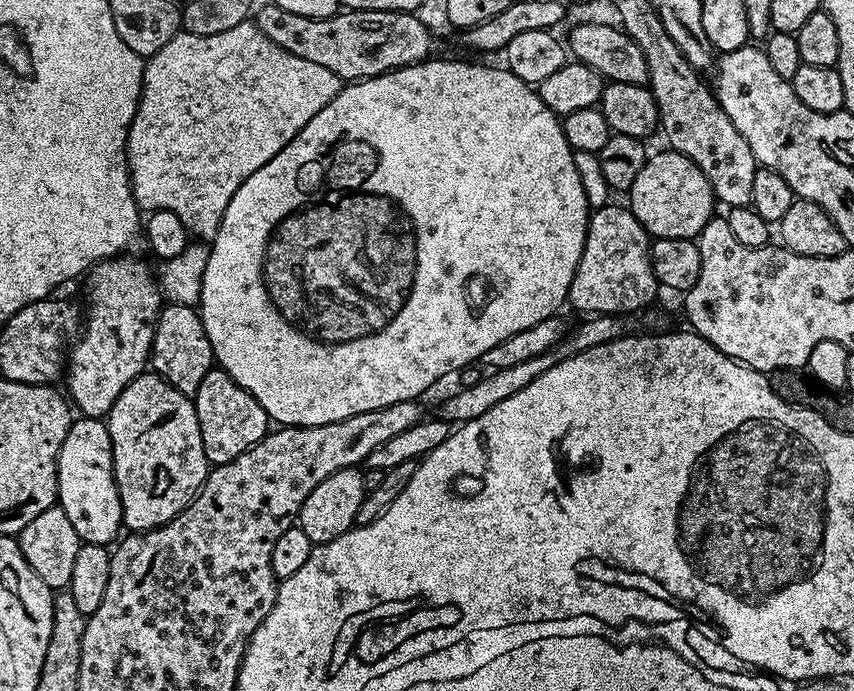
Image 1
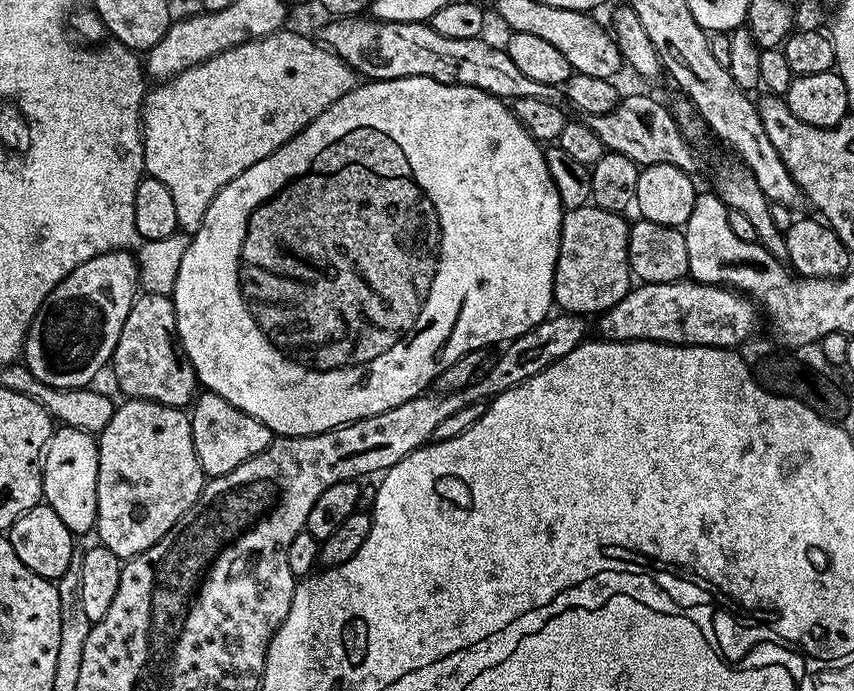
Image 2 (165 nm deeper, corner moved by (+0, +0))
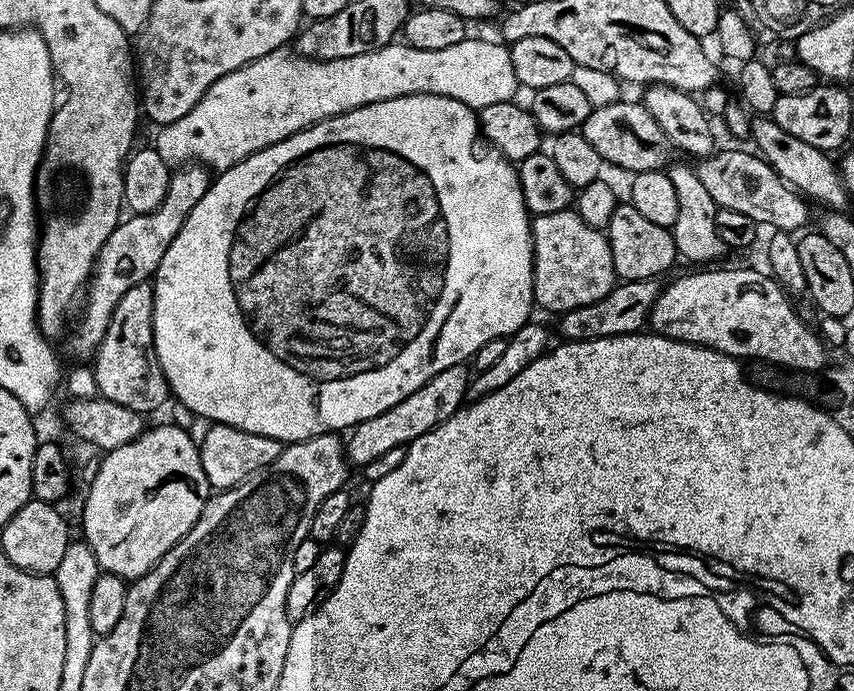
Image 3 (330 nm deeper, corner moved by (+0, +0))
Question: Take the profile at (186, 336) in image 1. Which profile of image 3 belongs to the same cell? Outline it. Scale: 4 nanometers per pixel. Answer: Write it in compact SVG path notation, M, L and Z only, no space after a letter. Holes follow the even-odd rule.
M145 282L130 286L130 290L122 294L122 302L114 306L114 318L110 318L110 326L106 326L106 338L102 338L94 357L97 393L103 399L118 402L118 406L126 406L126 410L141 414L156 412L170 400L170 389L156 357L153 322L152 284Z

